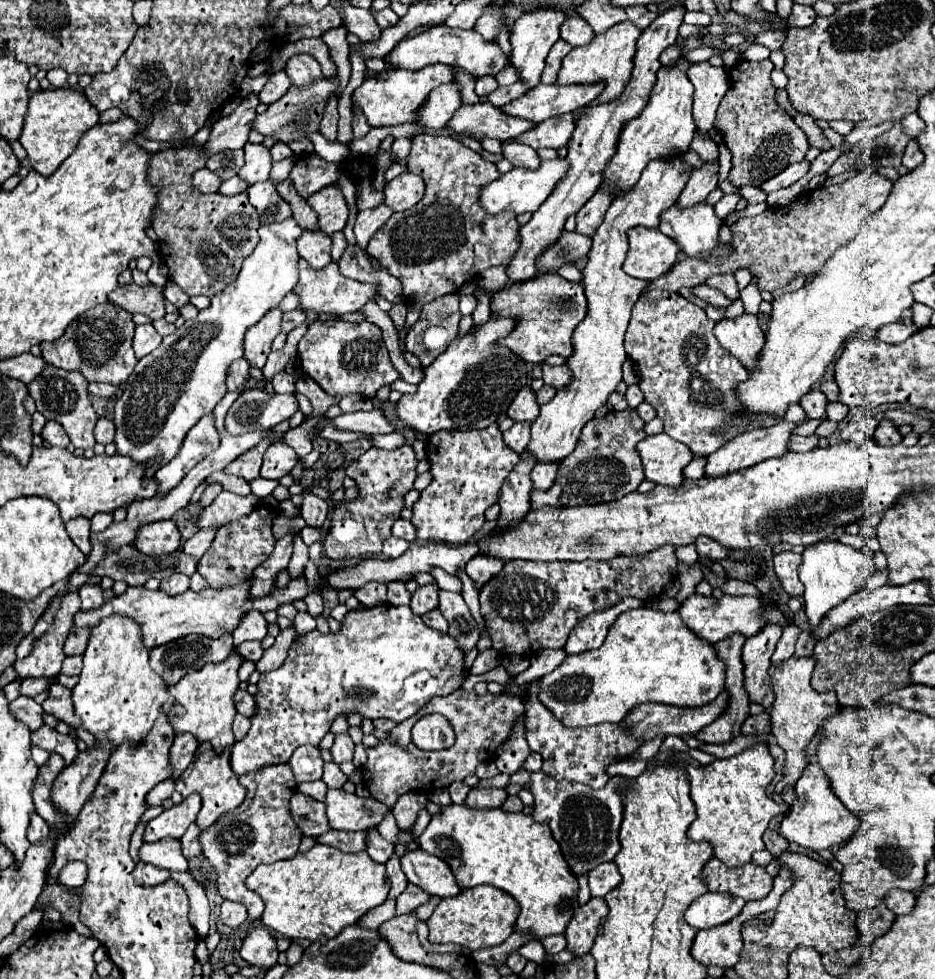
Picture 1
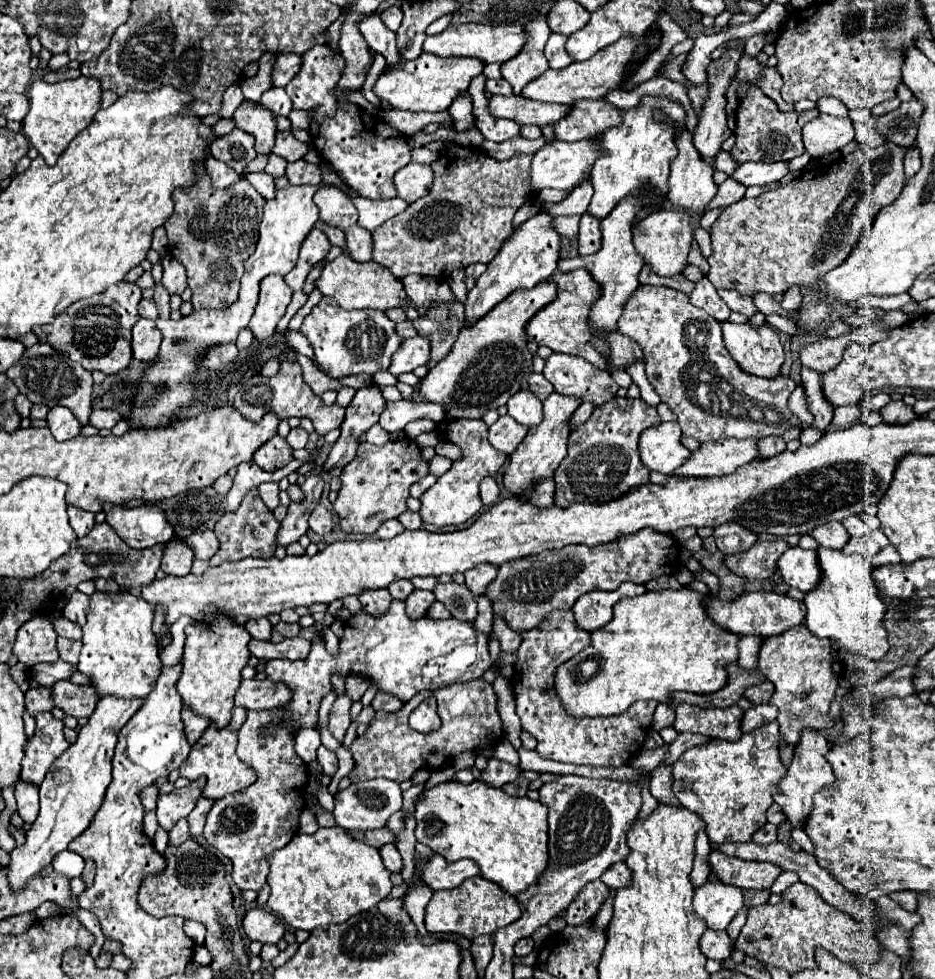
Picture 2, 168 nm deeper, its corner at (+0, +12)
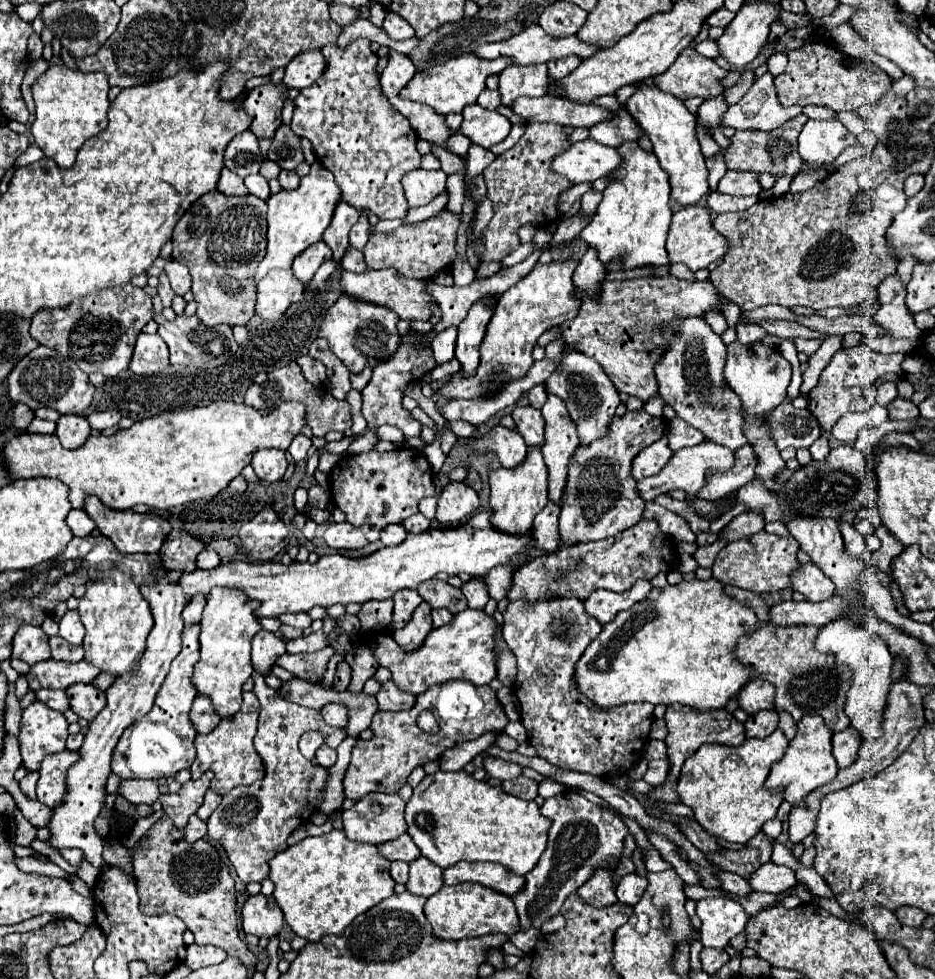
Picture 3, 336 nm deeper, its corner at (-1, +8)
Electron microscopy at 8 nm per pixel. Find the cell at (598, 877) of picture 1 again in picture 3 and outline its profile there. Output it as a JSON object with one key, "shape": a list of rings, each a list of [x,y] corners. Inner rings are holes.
{"shape":[[[625,875],[617,885],[617,899],[625,905],[635,905],[647,889],[647,879],[643,875]]]}

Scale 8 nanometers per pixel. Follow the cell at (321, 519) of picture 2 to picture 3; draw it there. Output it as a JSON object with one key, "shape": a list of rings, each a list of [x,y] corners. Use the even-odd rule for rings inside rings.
{"shape":[[[347,521],[345,523],[329,523],[325,527],[325,533],[323,533],[325,541],[329,547],[333,549],[363,549],[369,541],[365,539],[365,535],[349,525]]]}

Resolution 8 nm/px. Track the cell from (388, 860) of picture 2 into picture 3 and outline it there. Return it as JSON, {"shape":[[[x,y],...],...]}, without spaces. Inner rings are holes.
{"shape":[[[393,861],[391,863],[391,877],[395,883],[407,883],[409,879],[409,865],[401,863],[401,861]]]}

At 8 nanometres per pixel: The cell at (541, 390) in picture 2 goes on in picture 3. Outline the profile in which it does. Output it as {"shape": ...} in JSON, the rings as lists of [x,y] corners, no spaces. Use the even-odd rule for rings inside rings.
{"shape":[[[537,385],[537,387],[533,387],[527,395],[529,395],[529,405],[535,407],[535,409],[541,409],[543,403],[545,403],[545,399],[547,399],[545,385]]]}

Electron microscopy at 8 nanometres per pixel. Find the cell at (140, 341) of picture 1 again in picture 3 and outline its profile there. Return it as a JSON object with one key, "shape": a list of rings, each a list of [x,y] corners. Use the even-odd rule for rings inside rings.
{"shape":[[[139,333],[129,369],[137,375],[153,375],[169,365],[169,351],[159,335]]]}

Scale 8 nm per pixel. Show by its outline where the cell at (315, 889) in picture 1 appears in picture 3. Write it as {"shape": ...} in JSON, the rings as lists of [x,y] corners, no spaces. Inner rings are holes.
{"shape":[[[333,829],[277,853],[269,861],[269,879],[275,883],[273,897],[287,925],[299,937],[317,943],[323,935],[341,935],[357,915],[393,895],[395,881],[389,875],[389,865],[377,847],[347,841],[343,831]]]}

